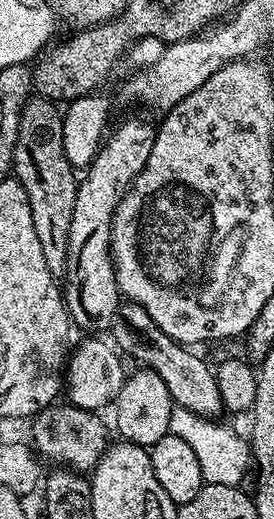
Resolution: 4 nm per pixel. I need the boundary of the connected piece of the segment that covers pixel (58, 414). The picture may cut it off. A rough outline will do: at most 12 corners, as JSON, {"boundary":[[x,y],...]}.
{"boundary":[[71,403],[36,414],[41,458],[91,471],[110,444],[97,414]]}

